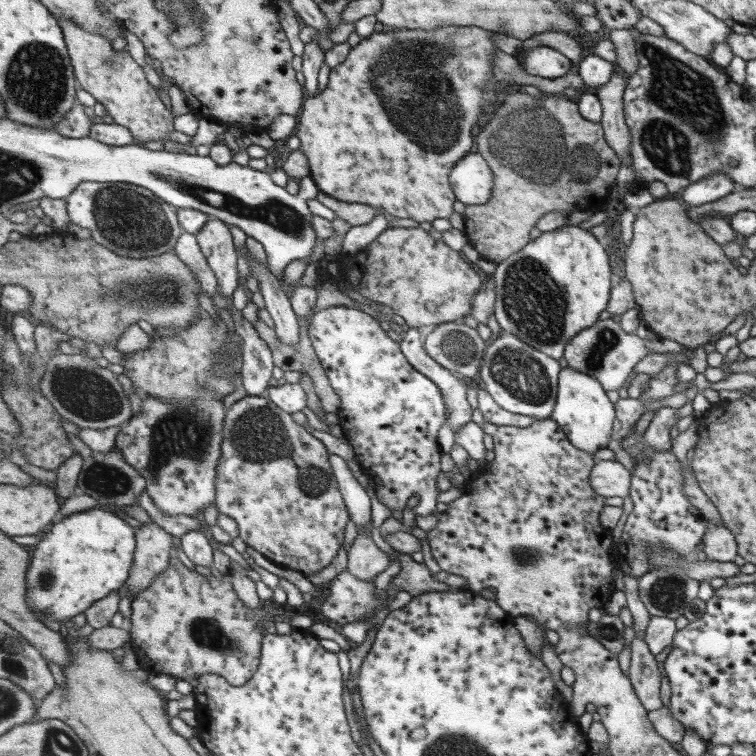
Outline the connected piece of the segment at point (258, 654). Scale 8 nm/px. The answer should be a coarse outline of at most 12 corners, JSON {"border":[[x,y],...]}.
{"border":[[173,556],[132,602],[140,664],[232,686],[262,660],[259,604]]}

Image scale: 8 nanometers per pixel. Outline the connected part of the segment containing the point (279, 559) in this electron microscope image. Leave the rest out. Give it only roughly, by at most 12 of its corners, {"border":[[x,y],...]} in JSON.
{"border":[[267,395],[227,412],[216,508],[315,578],[351,518],[325,444]]}

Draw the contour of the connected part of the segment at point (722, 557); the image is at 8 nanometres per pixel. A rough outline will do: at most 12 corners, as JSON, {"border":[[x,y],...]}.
{"border":[[705,518],[700,540],[703,554],[714,562],[737,555],[733,534]]}

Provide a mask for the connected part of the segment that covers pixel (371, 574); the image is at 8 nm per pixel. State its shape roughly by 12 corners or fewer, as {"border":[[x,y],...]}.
{"border":[[358,528],[347,555],[348,572],[371,582],[391,564],[390,555]]}

